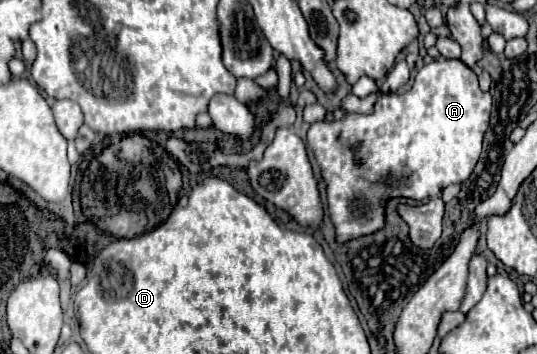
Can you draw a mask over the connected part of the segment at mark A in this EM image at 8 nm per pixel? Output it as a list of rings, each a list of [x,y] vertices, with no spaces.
[[[444,58],[424,64],[408,92],[382,94],[372,114],[344,114],[340,120],[314,122],[308,130],[308,146],[320,164],[326,184],[328,214],[336,228],[336,240],[344,244],[382,230],[386,224],[384,204],[390,198],[426,200],[440,196],[440,190],[450,184],[464,182],[482,152],[482,138],[490,126],[490,110],[492,96],[480,90],[476,74],[462,60]]]

